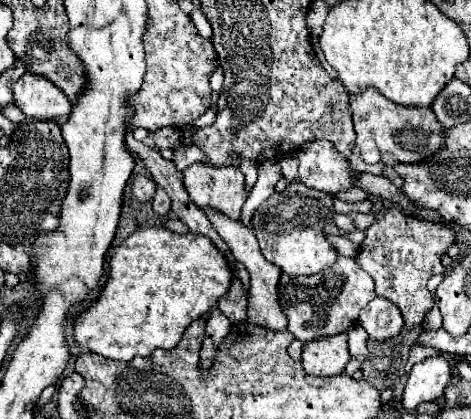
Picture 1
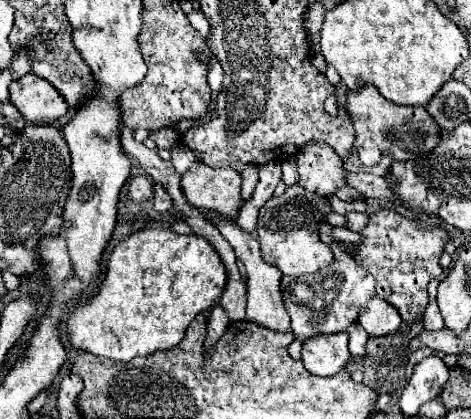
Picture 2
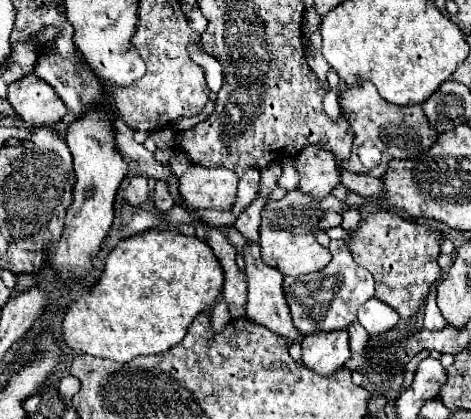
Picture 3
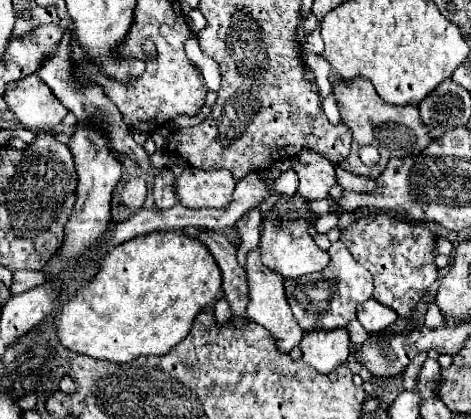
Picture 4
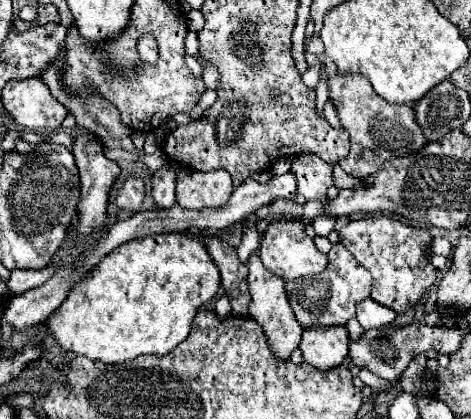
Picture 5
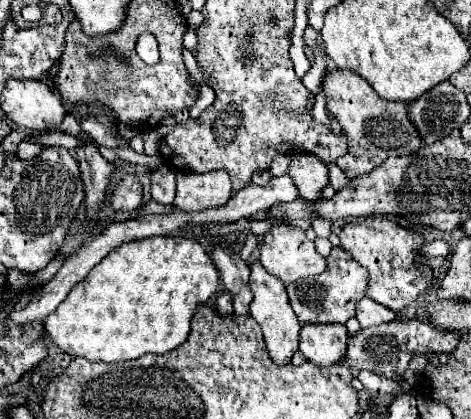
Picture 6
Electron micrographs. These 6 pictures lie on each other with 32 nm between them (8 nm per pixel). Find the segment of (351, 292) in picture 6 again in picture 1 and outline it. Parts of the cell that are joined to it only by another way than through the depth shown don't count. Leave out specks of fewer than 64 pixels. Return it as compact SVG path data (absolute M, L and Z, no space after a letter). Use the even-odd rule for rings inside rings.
M340 256L332 266L332 270L328 272L318 272L314 276L282 274L278 284L278 296L280 296L280 306L288 316L286 330L292 332L294 338L298 338L302 344L308 344L324 336L348 332L348 328L358 322L360 310L368 306L370 300L376 298L372 278L352 258L344 256ZM314 302L322 302L322 312L318 312Z

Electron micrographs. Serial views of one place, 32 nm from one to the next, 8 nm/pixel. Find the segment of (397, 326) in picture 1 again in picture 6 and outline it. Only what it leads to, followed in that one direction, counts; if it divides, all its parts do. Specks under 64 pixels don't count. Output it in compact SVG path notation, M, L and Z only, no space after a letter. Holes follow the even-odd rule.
M364 298L356 304L356 318L362 328L368 328L378 324L388 324L396 318L396 314L390 308L384 308L382 304L376 304L374 300Z

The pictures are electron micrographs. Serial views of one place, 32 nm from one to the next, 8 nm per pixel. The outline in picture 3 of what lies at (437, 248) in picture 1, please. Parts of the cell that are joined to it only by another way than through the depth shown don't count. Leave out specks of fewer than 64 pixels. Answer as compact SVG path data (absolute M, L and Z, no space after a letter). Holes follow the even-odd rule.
M384 208L366 214L362 226L354 232L354 236L356 238L348 240L346 244L354 260L374 276L376 298L390 304L402 320L410 320L414 314L420 312L422 306L426 306L428 288L442 274L438 266L438 256L440 244L446 236L440 230L430 228L428 224L404 220Z

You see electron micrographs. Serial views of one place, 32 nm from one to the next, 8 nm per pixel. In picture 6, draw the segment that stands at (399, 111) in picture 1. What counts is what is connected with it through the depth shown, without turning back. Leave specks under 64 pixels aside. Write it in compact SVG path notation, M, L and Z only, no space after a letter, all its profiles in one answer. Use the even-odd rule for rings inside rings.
M334 70L332 74L326 74L324 92L326 106L348 136L348 154L336 162L348 178L364 176L372 172L372 168L378 168L388 156L404 156L422 146L422 136L416 132L416 126L408 116L408 104L388 102L376 96L372 86L362 76L356 76L356 72Z

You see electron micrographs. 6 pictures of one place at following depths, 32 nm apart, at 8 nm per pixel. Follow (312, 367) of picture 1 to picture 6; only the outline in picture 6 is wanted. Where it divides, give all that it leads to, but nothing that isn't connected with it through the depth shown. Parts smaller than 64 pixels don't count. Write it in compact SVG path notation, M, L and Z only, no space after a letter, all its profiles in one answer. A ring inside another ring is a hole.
M306 324L300 332L300 352L316 366L338 364L346 356L348 330L344 324Z

